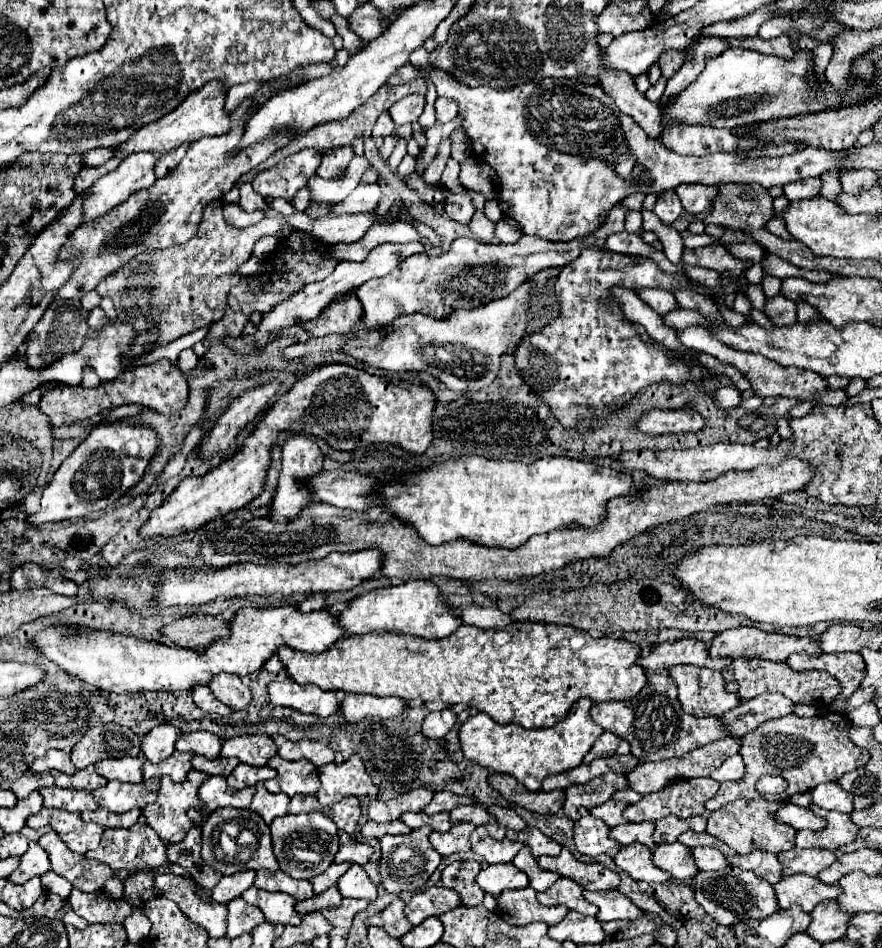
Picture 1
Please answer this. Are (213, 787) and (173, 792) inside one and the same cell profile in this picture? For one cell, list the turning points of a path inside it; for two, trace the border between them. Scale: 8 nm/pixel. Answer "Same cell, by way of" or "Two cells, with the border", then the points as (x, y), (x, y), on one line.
Two cells, with the border (194, 826), (187, 813), (190, 808), (198, 808), (198, 806), (202, 805), (202, 801), (198, 796), (198, 790), (210, 776)

